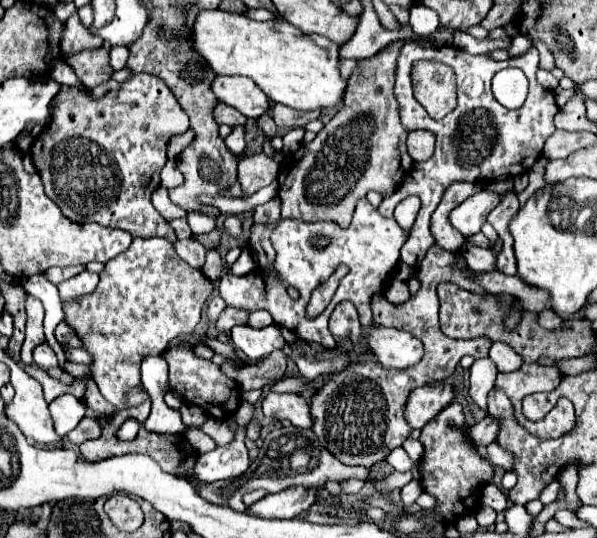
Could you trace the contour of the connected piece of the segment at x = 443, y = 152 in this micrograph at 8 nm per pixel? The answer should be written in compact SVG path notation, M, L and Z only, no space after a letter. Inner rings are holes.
M404 44L398 62L396 62L396 82L394 82L394 94L398 98L398 112L402 116L402 126L406 130L430 130L436 136L436 152L430 160L420 162L418 168L402 182L402 186L390 196L384 198L378 206L378 212L382 216L392 216L398 202L402 202L408 196L418 196L422 200L422 208L418 212L418 218L414 220L408 240L404 242L400 250L400 260L406 262L412 268L418 268L426 250L434 244L434 238L430 234L428 222L432 212L436 210L442 194L446 188L454 182L478 182L480 180L496 180L502 176L516 176L526 172L542 154L544 142L550 134L554 134L554 114L558 112L554 92L542 88L536 82L536 70L539 68L539 54L525 54L514 60L496 62L486 56L472 56L472 54L460 54L453 46L441 46L432 48L420 48L418 44ZM420 60L438 60L448 64L456 74L458 84L458 106L448 112L442 120L434 120L428 116L426 110L422 110L422 104L414 98L414 84L410 78L414 62ZM516 66L520 68L528 80L530 80L530 92L524 102L524 106L516 110L504 108L496 98L492 98L490 82L496 72L502 68Z

